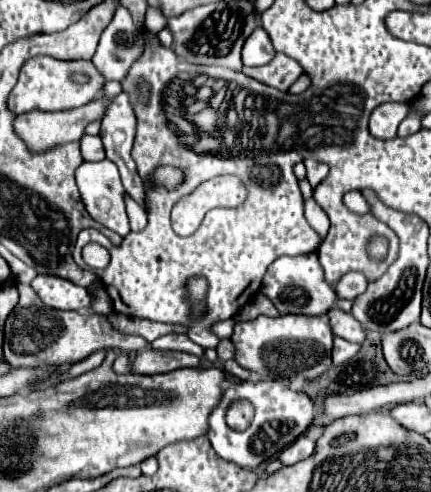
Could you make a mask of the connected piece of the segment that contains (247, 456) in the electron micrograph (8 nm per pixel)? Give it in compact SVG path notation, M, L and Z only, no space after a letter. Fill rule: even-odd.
M243 381L225 389L225 399L221 399L221 407L217 407L217 411L213 411L213 415L209 417L211 431L207 437L221 459L237 463L243 469L255 471L271 457L277 457L289 443L293 443L309 427L313 415L315 415L313 401L305 393L291 391L287 385L277 381L263 381L263 383ZM239 399L247 399L255 407L255 417L245 431L233 431L225 423L227 409L231 407L231 403Z

